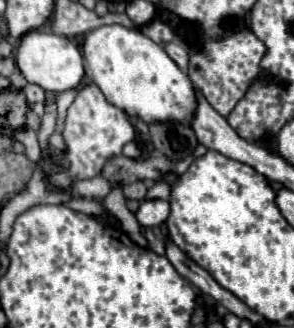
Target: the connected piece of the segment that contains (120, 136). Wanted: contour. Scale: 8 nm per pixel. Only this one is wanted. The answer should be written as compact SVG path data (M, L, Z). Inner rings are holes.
M85 84L73 104L67 110L65 116L65 128L63 128L63 140L67 146L67 152L63 156L61 168L57 172L51 172L47 180L59 188L59 190L71 190L75 182L87 180L97 176L105 162L113 156L119 156L123 146L131 140L131 128L135 128L125 112L109 104L103 96L103 92L95 84Z

